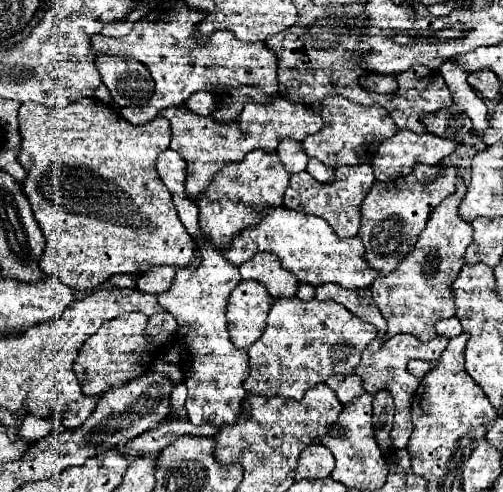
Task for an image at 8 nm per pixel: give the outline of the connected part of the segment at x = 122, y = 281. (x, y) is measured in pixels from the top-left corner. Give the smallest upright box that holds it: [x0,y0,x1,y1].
[108,273,136,289]

